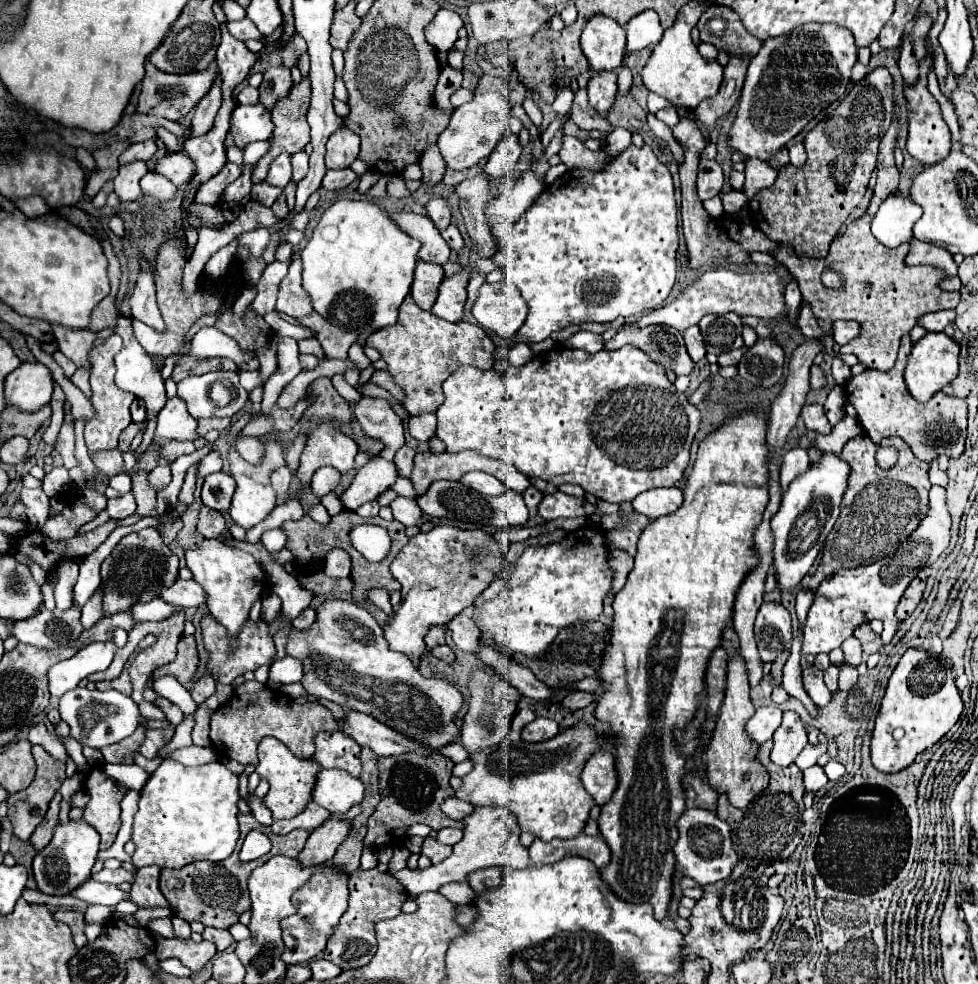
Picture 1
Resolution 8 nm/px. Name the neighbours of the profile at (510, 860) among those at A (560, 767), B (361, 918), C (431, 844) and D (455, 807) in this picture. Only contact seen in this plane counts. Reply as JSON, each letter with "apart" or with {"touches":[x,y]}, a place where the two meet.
{"A":{"touches":[504,808]},"B":{"touches":[401,884]},"C":{"touches":[445,858]},"D":{"touches":[468,815]}}

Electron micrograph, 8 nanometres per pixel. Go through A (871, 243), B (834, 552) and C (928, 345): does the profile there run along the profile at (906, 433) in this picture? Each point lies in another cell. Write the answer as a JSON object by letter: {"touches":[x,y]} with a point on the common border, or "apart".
{"A":{"touches":[895,358]},"B":{"touches":[903,441]},"C":{"touches":[907,386]}}

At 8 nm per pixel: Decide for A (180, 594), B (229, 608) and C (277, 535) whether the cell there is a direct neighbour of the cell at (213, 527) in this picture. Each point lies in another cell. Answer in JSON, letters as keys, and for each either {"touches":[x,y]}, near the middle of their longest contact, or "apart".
{"A":"apart","B":{"touches":[209,537]},"C":"apart"}

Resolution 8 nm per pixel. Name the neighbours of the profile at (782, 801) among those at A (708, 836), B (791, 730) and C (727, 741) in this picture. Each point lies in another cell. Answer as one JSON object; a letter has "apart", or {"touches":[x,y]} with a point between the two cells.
{"A":{"touches":[730,832]},"B":{"touches":[772,761]},"C":{"touches":[758,793]}}

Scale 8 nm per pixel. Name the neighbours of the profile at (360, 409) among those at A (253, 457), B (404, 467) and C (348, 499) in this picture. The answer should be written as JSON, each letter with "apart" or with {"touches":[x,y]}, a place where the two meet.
{"A":"apart","B":{"touches":[397,451]},"C":{"touches":[385,458]}}

